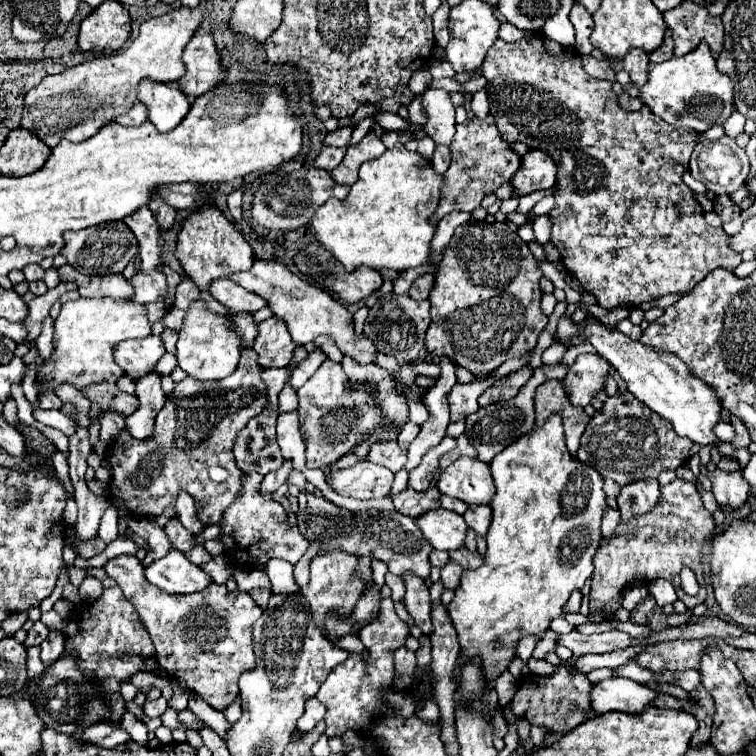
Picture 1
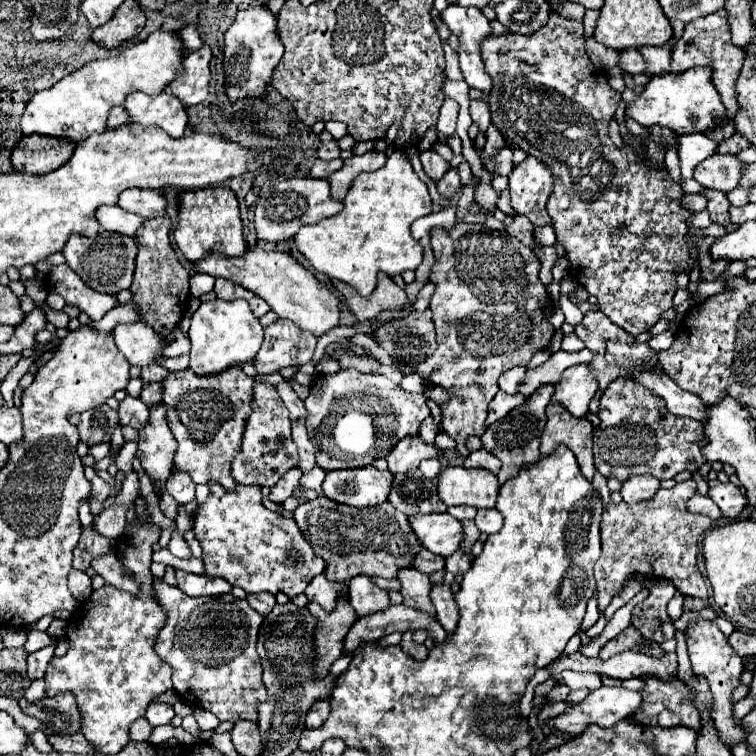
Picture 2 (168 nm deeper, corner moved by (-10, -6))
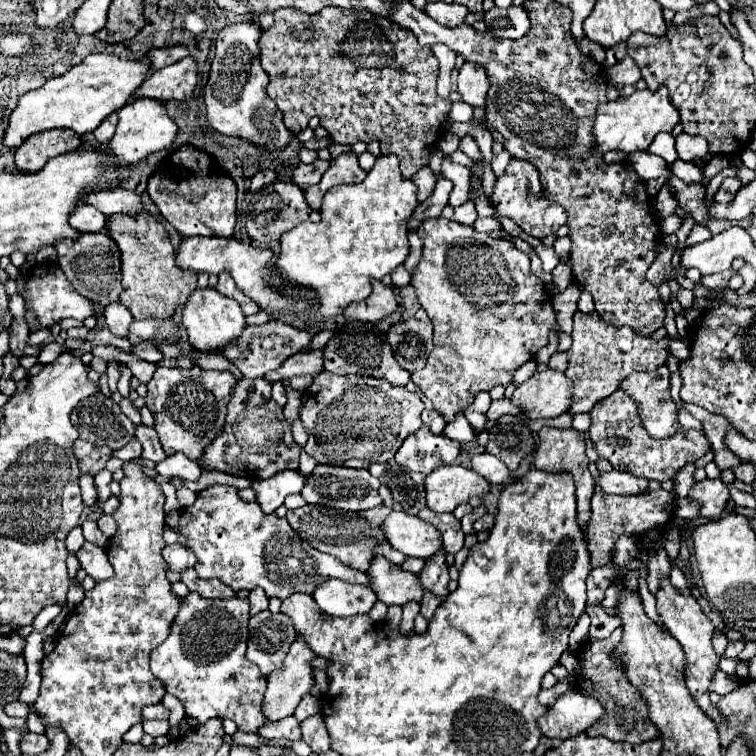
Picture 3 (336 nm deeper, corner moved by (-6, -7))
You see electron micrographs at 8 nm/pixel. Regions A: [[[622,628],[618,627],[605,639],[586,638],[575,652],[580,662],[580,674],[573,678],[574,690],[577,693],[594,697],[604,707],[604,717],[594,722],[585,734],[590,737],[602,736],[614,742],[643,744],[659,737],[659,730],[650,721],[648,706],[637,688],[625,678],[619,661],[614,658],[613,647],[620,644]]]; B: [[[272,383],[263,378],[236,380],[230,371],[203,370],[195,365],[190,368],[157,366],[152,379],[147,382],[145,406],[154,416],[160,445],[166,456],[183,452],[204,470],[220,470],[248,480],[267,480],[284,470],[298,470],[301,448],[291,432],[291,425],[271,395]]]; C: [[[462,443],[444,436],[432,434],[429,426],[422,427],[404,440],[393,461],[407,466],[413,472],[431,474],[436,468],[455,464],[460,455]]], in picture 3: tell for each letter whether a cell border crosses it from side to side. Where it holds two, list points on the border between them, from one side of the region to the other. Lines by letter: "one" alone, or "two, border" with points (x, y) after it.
A: one
B: two, border (237, 380), (226, 404), (223, 427), (203, 448), (201, 458), (196, 461)
C: one

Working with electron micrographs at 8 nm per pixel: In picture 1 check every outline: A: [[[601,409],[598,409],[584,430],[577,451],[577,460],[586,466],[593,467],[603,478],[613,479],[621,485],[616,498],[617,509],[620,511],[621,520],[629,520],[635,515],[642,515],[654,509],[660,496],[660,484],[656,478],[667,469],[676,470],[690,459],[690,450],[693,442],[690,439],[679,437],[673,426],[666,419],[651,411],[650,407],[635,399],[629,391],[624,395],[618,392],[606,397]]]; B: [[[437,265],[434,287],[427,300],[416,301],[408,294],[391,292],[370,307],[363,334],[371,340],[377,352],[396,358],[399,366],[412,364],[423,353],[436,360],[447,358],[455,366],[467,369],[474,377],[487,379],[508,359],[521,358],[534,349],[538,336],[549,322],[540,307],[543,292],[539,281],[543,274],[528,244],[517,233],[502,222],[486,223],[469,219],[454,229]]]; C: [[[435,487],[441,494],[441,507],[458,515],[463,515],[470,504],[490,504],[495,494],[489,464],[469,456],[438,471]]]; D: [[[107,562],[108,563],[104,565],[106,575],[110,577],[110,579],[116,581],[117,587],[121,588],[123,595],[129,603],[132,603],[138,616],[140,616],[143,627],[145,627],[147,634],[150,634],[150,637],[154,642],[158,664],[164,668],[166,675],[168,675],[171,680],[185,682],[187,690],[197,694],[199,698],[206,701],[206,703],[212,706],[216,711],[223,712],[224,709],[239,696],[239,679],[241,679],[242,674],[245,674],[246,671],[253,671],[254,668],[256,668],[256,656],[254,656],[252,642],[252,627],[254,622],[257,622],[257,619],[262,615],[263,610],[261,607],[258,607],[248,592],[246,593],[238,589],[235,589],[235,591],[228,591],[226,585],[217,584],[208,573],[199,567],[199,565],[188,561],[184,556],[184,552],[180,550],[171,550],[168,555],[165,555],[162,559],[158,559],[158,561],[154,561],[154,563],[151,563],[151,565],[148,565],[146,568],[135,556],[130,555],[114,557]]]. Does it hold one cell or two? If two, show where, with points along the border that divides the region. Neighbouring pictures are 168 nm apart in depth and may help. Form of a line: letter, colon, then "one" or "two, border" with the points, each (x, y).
A: two, border (655, 479), (650, 477), (635, 479), (621, 486)
B: two, border (427, 300), (430, 305), (428, 309), (430, 320), (423, 336), (423, 352)
C: two, border (441, 495), (446, 494), (459, 498), (467, 505)
D: two, border (145, 568), (145, 578), (151, 584), (168, 592), (195, 592), (215, 582)

